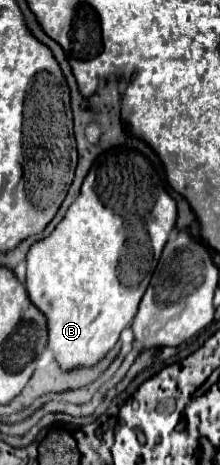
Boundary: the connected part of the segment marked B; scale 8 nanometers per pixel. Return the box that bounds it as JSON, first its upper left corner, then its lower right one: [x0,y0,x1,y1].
[26,149,176,371]

